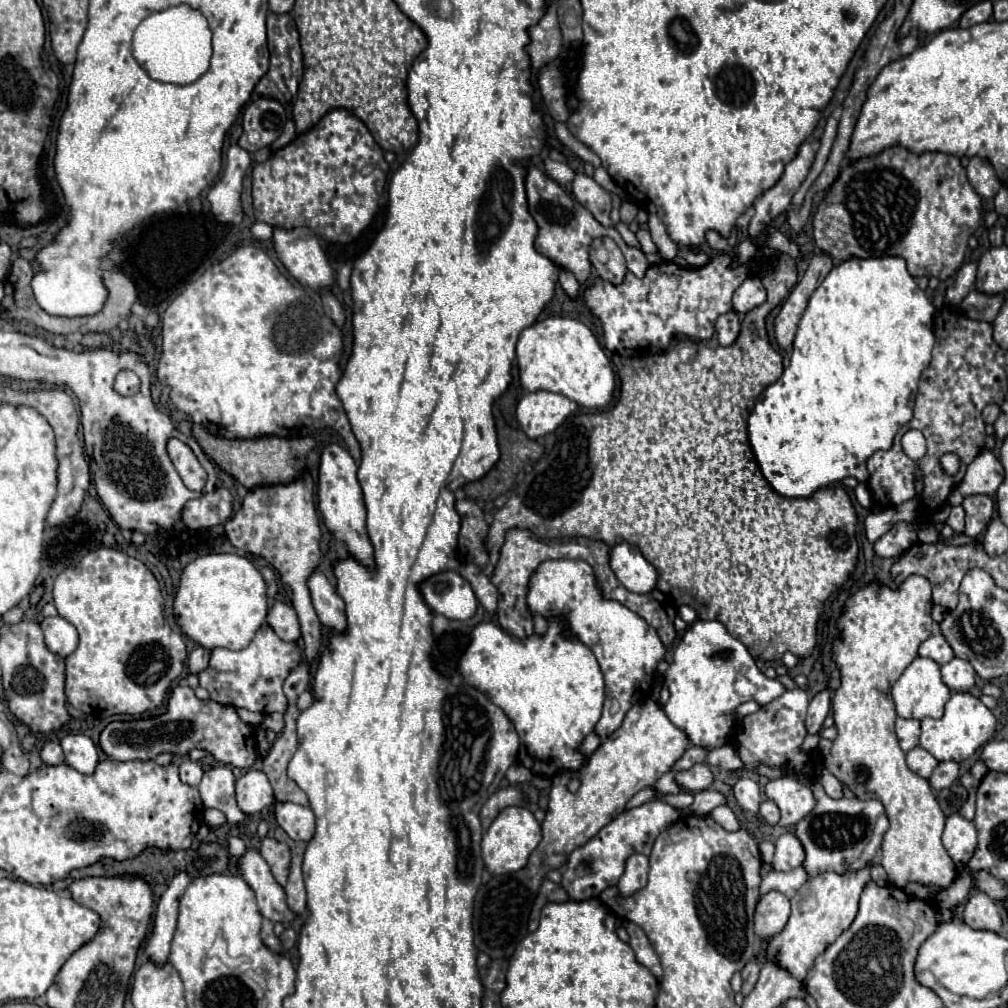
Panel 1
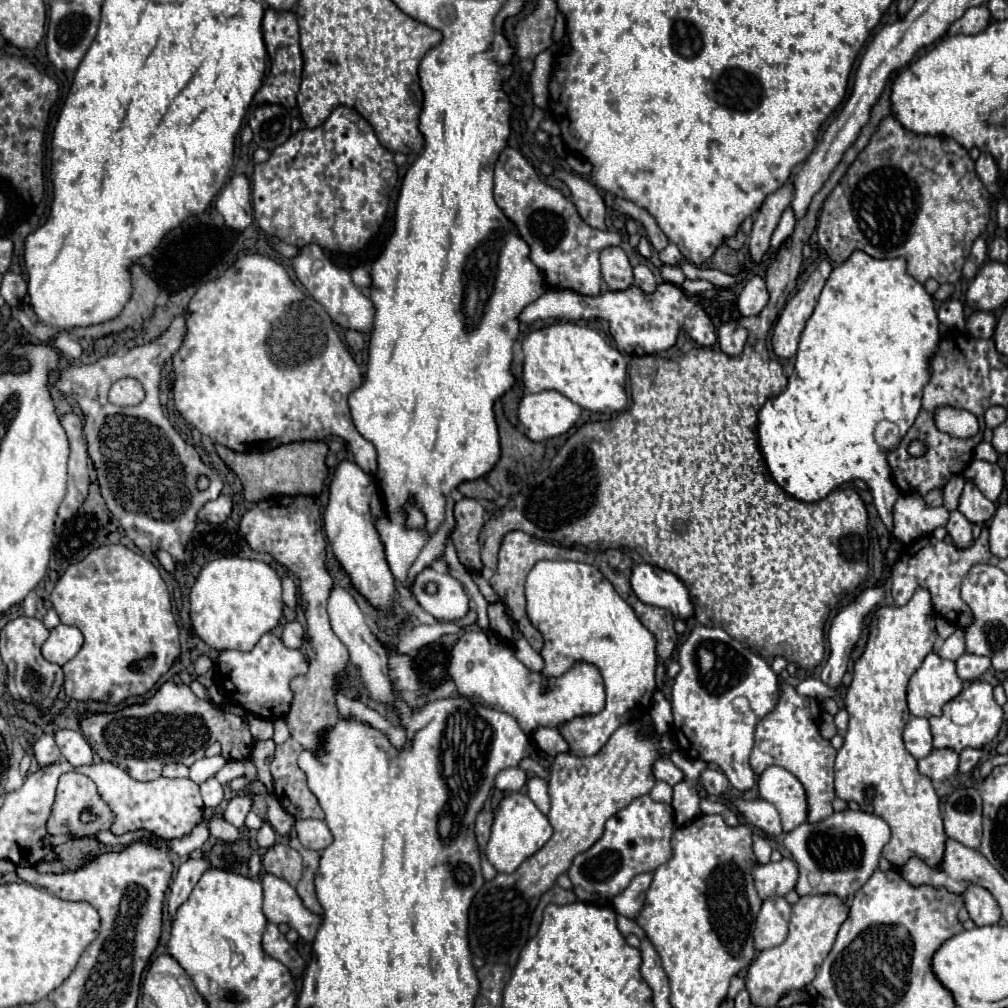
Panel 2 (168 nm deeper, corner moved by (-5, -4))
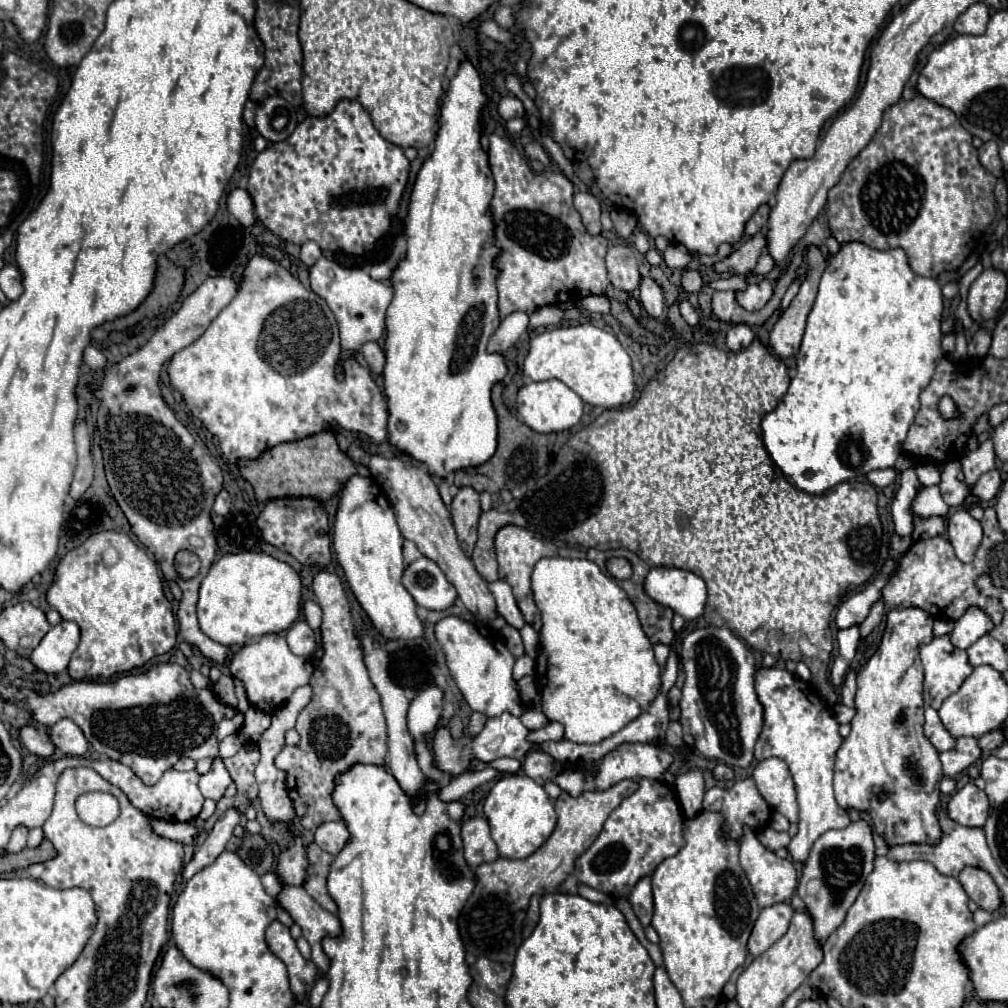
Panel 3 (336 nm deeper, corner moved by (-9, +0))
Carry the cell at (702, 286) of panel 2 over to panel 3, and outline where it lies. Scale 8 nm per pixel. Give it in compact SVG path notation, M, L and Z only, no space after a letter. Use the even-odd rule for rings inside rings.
M760 280L758 284L748 284L744 290L736 290L736 300L746 310L760 310L772 296L772 282Z

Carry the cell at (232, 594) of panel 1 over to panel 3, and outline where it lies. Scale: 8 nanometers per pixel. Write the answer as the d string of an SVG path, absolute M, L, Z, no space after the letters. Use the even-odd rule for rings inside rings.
M264 552L226 554L212 564L200 584L198 622L206 636L230 646L248 644L256 636L284 632L300 614L300 576Z

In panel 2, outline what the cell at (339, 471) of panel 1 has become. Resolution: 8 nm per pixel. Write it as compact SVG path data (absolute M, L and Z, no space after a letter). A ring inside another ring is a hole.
M344 460L332 478L330 500L323 512L323 530L332 546L336 560L348 572L352 586L378 610L390 610L396 594L396 580L386 562L384 544L376 530L376 520L382 514L382 500L376 480L358 464Z

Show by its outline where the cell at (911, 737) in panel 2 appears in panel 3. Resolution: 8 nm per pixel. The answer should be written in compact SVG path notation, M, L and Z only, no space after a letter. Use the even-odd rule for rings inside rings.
M926 708L924 712L924 736L930 740L930 744L938 750L938 752L944 752L944 750L950 750L954 746L954 738L948 734L948 730L944 728L942 720L938 718L938 712L934 708Z

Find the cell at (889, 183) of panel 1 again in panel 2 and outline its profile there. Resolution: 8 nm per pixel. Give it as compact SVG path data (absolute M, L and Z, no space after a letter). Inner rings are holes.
M890 114L880 122L870 144L856 156L838 186L824 200L816 228L818 245L834 264L842 264L854 250L862 250L872 258L902 256L908 262L908 274L920 284L928 278L934 278L940 284L956 284L962 278L962 266L974 240L988 226L988 198L988 190L974 172L974 160L962 144L942 134L914 134L906 130L894 114Z

